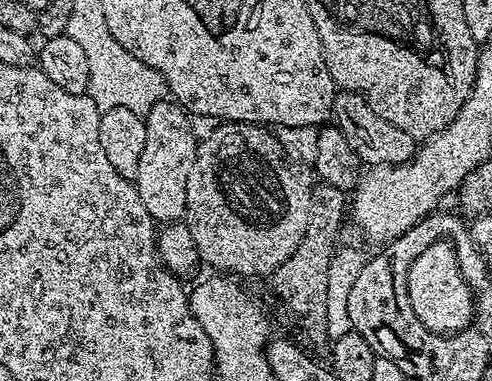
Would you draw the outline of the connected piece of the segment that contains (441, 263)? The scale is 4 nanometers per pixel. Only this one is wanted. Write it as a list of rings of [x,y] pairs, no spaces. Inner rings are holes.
[[[440,240],[419,252],[406,270],[409,301],[416,319],[433,334],[452,335],[471,324],[475,311],[472,289],[465,283],[456,257],[456,249],[447,241]]]

